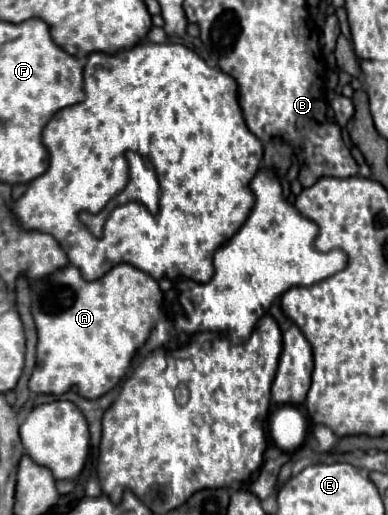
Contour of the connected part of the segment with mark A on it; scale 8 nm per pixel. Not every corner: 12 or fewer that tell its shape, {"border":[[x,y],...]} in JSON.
{"border":[[119,263],[31,283],[29,389],[99,399],[165,299]]}

